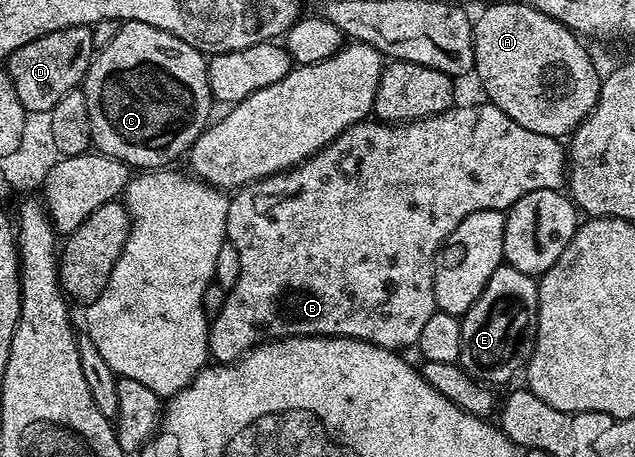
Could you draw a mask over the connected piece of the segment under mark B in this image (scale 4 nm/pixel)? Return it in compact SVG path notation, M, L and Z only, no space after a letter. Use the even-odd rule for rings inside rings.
M482 103L467 104L464 108L452 106L441 114L408 124L385 124L374 118L361 120L358 124L349 126L349 130L329 142L329 146L325 146L296 168L266 176L263 180L255 180L238 189L229 199L227 239L237 250L237 258L241 258L241 274L229 289L225 306L221 306L221 314L210 321L207 330L210 359L216 364L234 364L258 344L265 344L269 340L283 340L287 336L348 336L392 350L407 350L403 348L410 344L411 347L418 345L425 322L429 322L429 318L437 310L433 294L435 261L450 232L469 214L481 210L503 212L513 207L517 198L533 194L533 190L562 189L565 184L567 152L564 145L563 148L559 145L562 143L556 137L533 134L533 130L517 126L517 122L513 122L513 118L509 118L509 114L505 114L497 105Z

